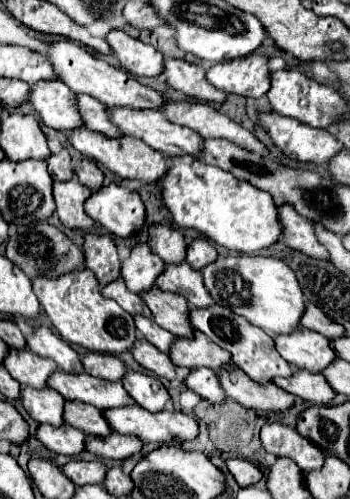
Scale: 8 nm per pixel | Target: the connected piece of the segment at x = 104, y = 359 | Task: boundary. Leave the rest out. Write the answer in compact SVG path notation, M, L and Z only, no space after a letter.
M87 352L85 358L83 358L83 366L85 366L87 374L109 380L109 382L121 380L125 376L125 372L127 372L125 364L117 356L111 356L111 354Z

